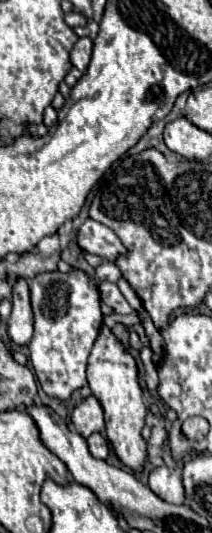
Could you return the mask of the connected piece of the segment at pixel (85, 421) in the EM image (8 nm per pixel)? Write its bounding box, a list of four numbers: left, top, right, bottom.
[70,396,104,438]

